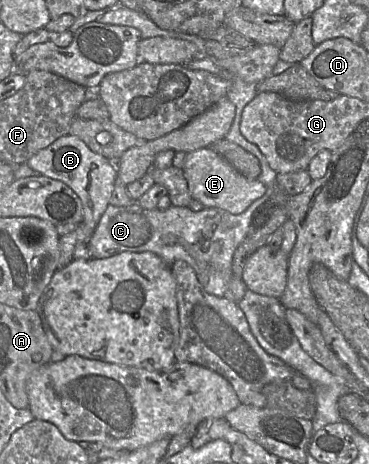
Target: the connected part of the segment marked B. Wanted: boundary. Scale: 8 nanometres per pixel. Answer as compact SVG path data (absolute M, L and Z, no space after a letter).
M67 134L37 152L26 163L40 176L47 176L68 185L81 200L84 212L83 223L92 228L97 226L110 204L118 173L115 162L93 152L77 136Z

